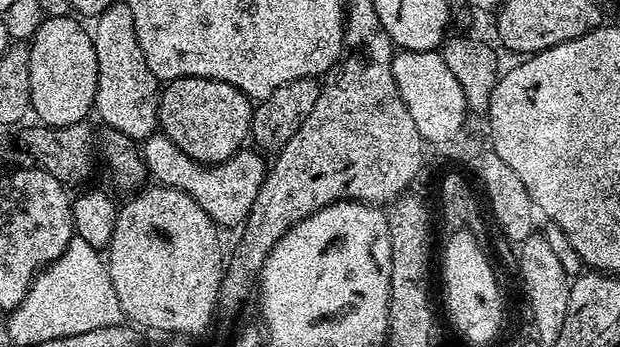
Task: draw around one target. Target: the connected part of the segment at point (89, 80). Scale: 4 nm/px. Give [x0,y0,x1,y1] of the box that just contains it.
[30,17,98,128]

